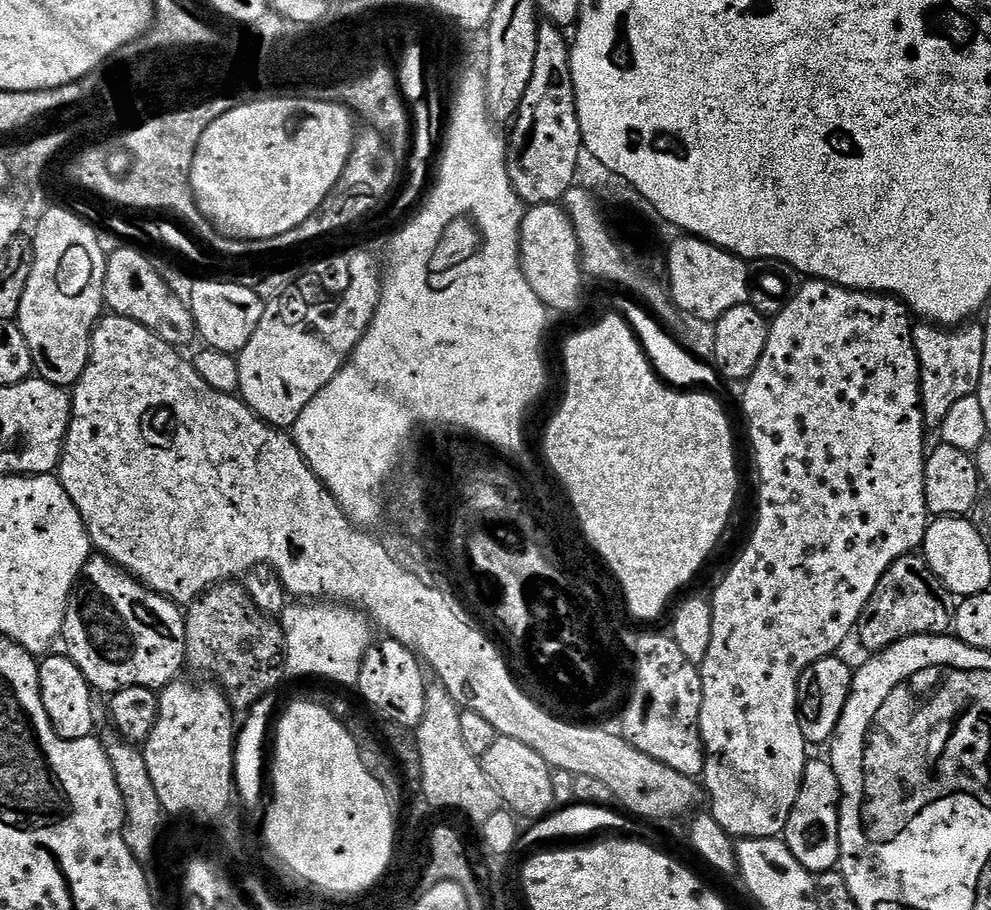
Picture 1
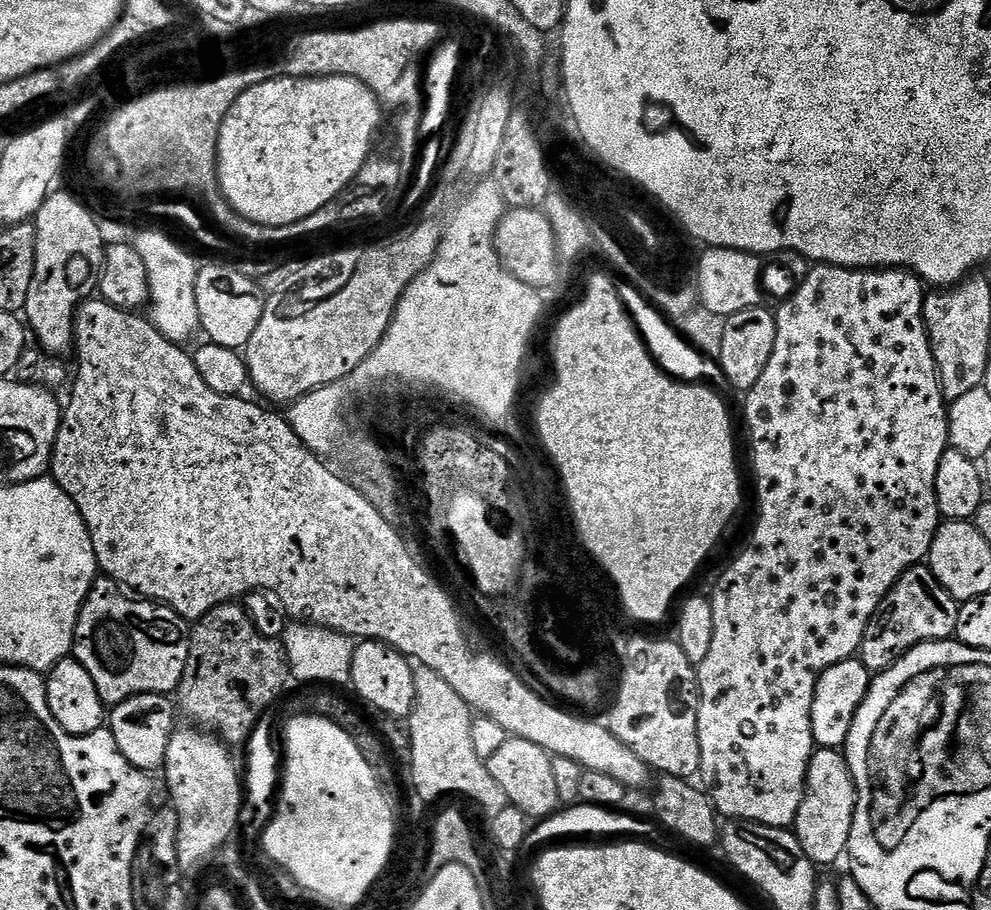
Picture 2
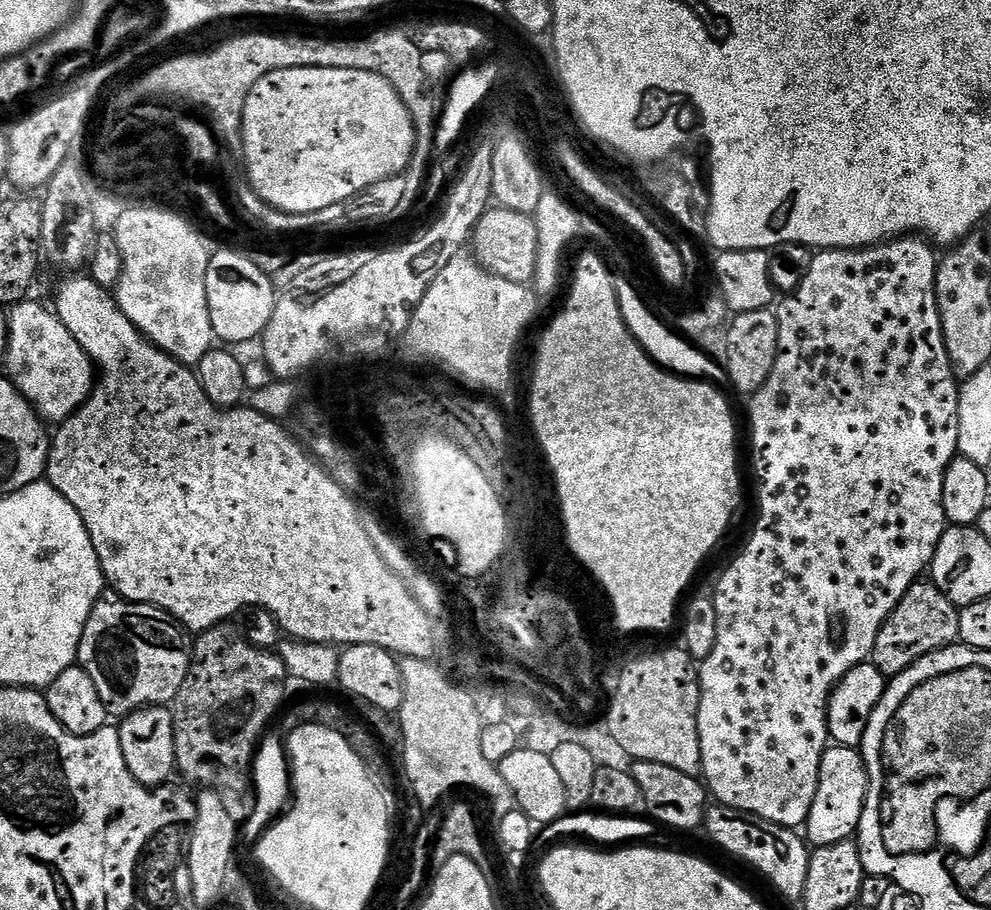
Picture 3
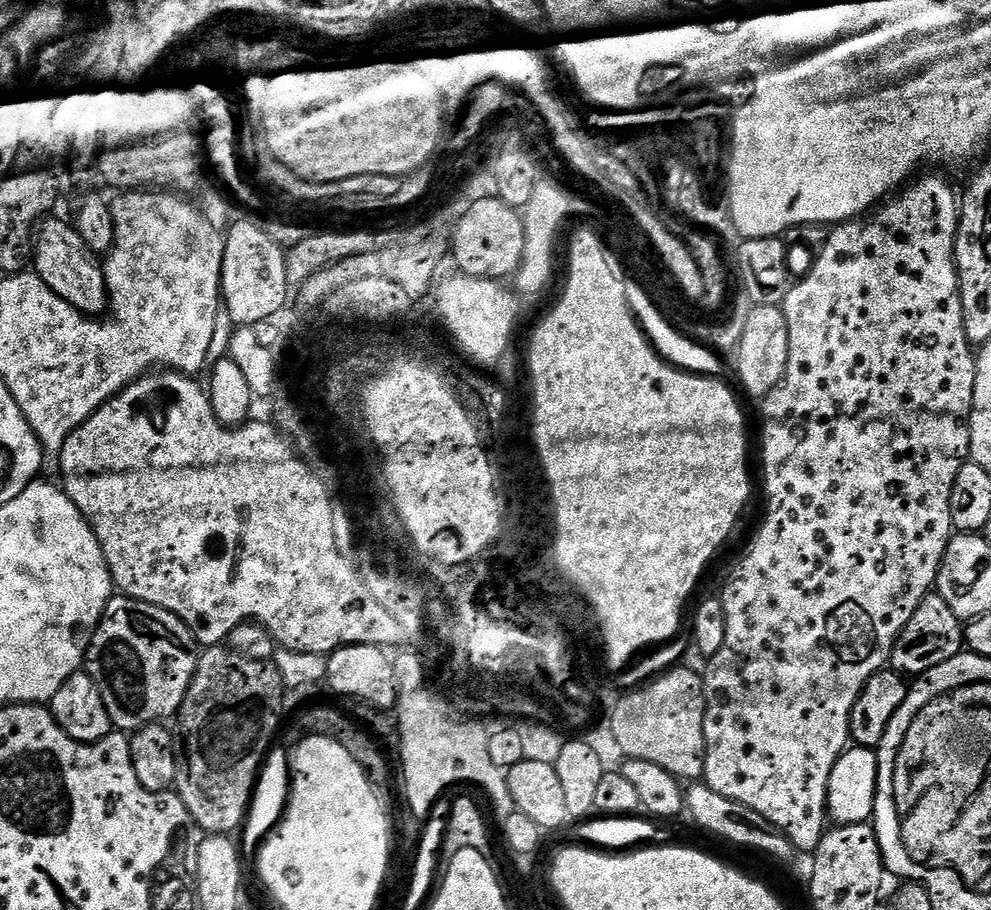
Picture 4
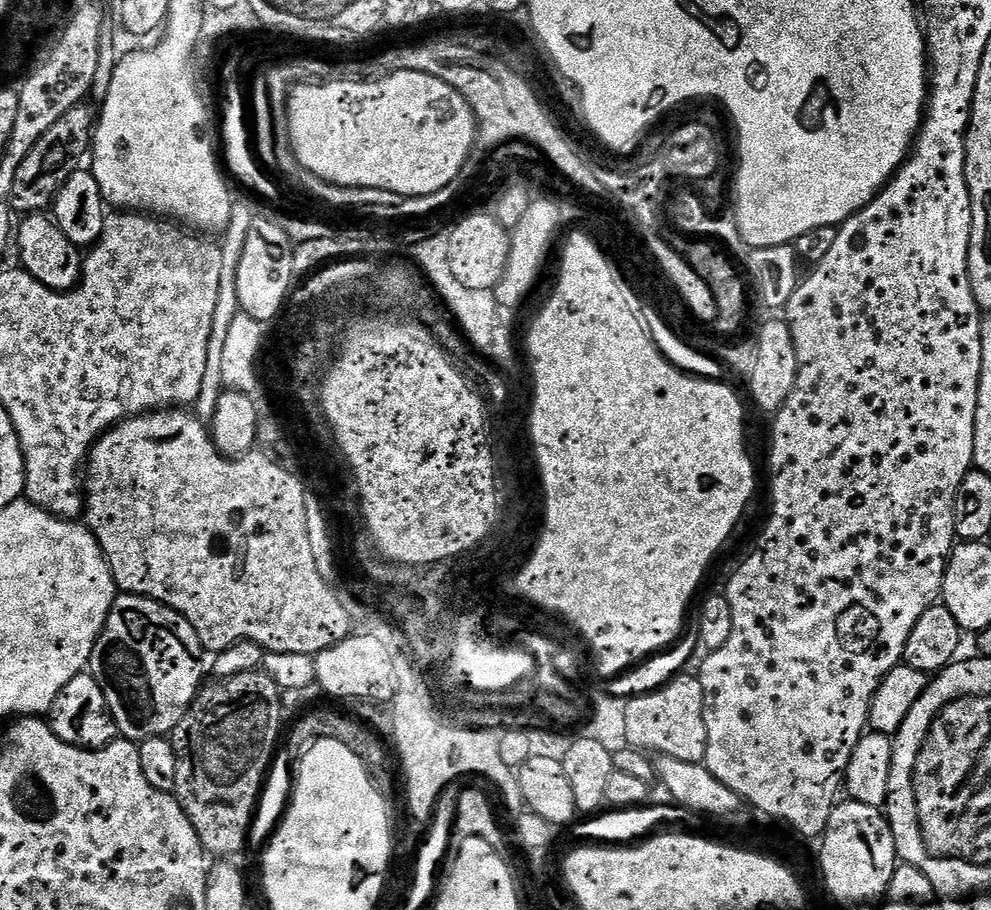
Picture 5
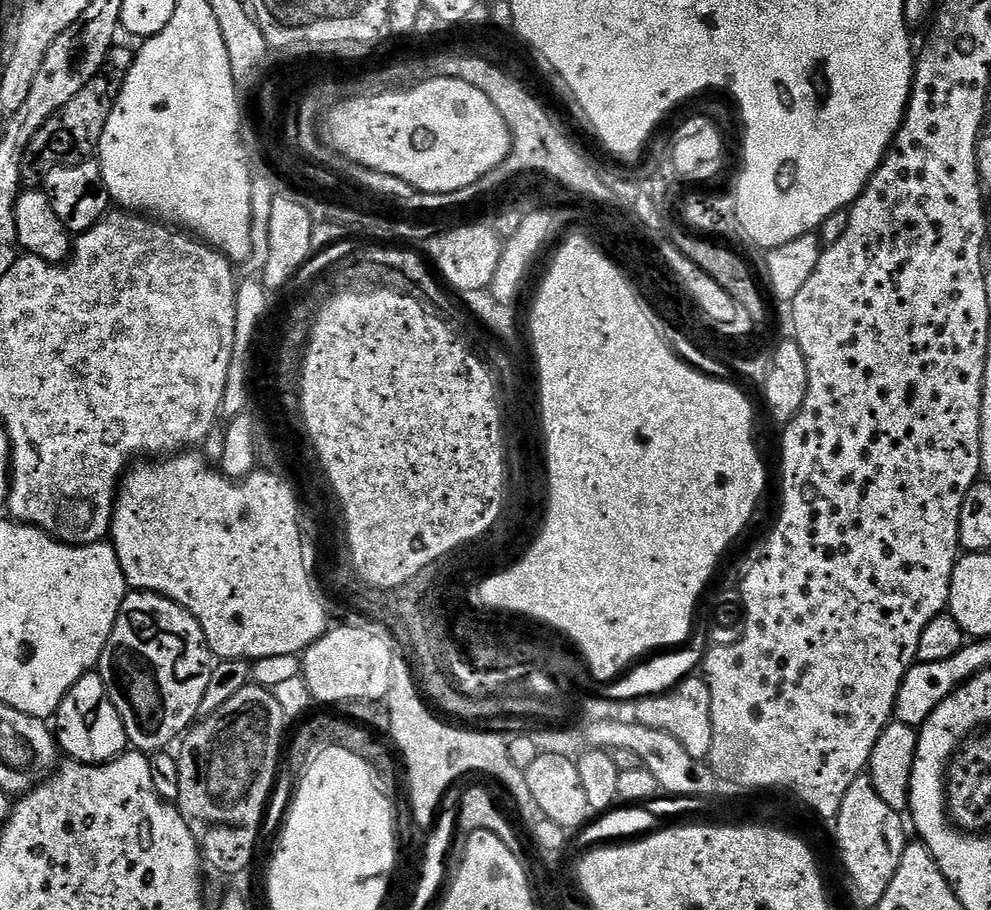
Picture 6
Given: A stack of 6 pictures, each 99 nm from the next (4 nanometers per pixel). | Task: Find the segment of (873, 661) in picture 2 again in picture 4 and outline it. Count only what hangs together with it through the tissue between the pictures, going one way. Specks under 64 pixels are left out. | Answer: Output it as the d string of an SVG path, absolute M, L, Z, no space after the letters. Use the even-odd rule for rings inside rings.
M939 594L925 596L892 646L891 671L915 678L936 666L938 662L946 662L946 658L954 658L954 654L965 651L964 629L965 625Z

